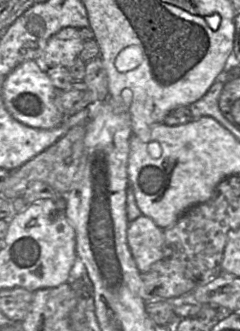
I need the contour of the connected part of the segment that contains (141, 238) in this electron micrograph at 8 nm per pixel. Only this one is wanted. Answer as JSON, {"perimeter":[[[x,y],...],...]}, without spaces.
{"perimeter":[[[141,215],[129,223],[127,241],[131,254],[141,273],[163,259],[164,230],[155,222]]]}

